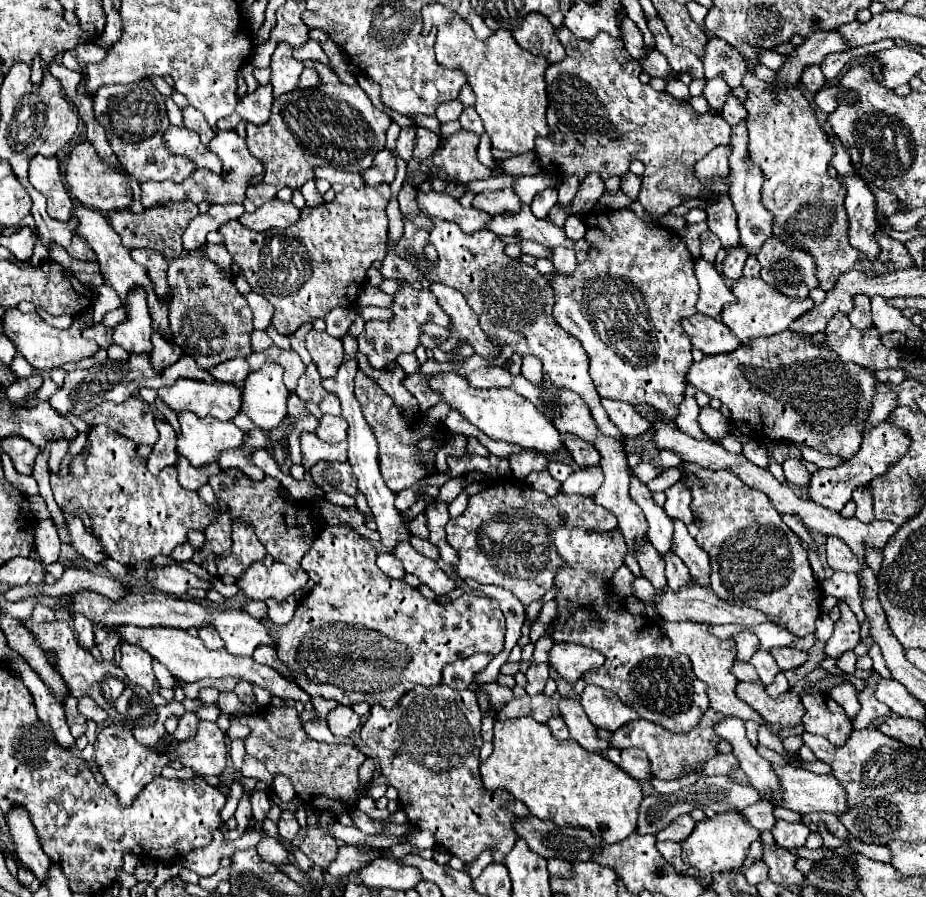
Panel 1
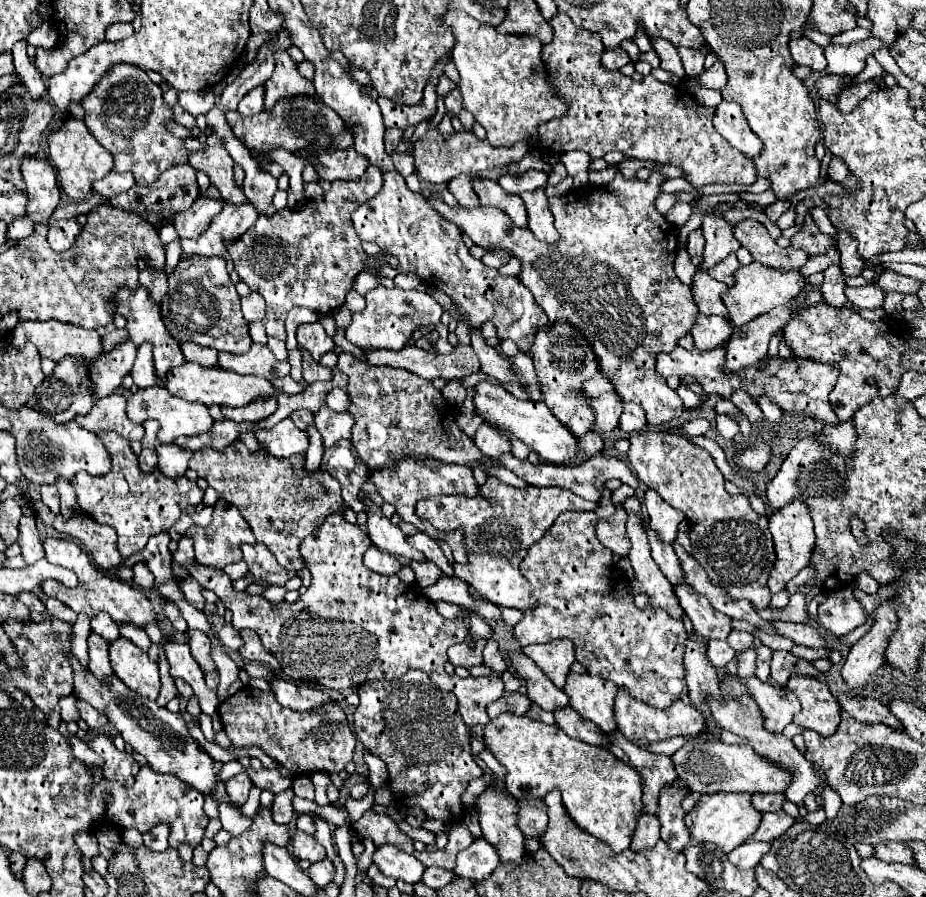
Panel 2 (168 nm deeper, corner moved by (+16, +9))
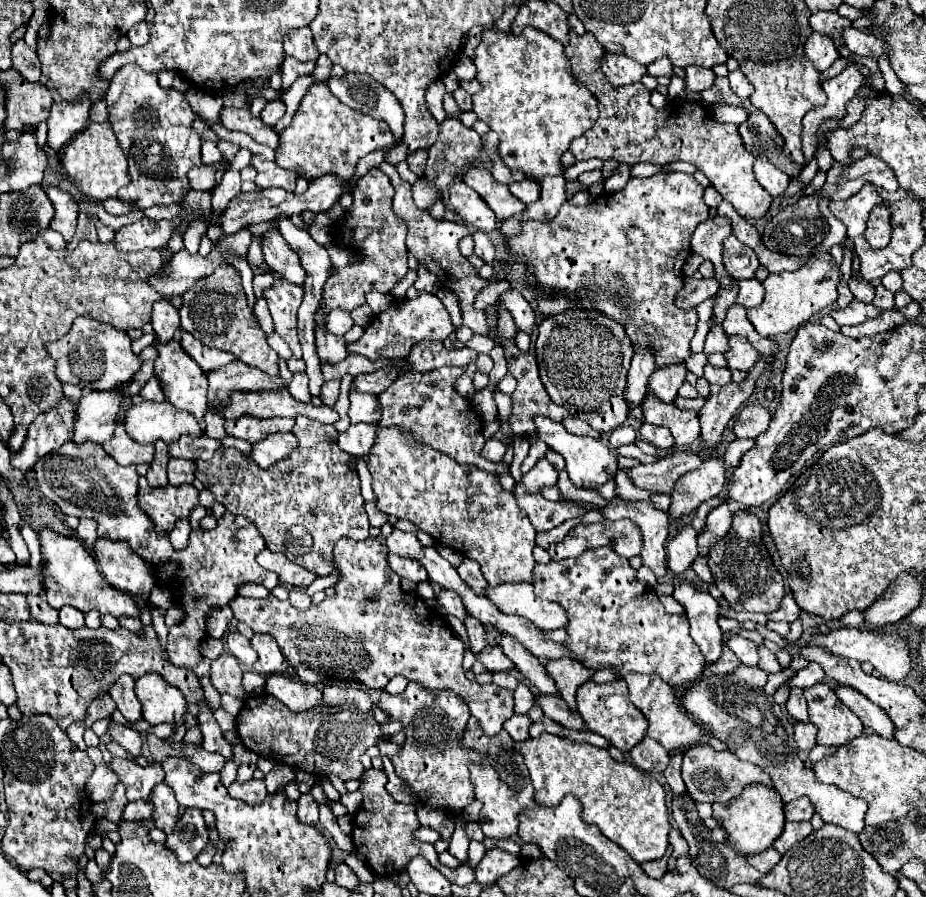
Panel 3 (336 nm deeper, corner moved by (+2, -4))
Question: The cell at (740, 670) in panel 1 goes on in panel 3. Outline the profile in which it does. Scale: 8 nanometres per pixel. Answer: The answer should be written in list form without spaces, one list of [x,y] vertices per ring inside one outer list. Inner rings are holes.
[[[724,632],[724,650],[722,650],[722,656],[714,664],[710,664],[706,668],[708,672],[712,672],[712,674],[730,674],[740,664],[740,660],[734,656],[734,652],[726,646],[726,640],[730,636],[734,636],[734,632]]]

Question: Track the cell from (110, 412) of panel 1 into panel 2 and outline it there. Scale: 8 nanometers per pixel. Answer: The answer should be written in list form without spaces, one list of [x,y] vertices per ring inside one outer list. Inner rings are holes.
[[[118,393],[98,399],[88,415],[76,415],[74,421],[92,433],[100,429],[110,429],[124,435],[130,441],[132,439],[140,441],[144,437],[144,427],[140,423],[134,423],[126,415],[126,399]]]

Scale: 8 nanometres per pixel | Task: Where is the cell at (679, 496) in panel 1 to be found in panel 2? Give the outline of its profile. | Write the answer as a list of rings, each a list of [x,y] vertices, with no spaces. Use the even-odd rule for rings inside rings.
[[[648,489],[646,497],[644,497],[644,509],[648,513],[648,521],[650,527],[656,529],[656,533],[660,535],[660,539],[664,539],[666,543],[672,543],[676,539],[678,533],[678,525],[684,519],[682,511],[676,511],[674,507],[670,507],[656,489]]]

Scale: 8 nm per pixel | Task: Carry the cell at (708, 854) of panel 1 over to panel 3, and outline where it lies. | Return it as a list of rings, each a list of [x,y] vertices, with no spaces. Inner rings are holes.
[[[748,784],[742,794],[730,802],[714,802],[714,818],[720,820],[722,828],[728,832],[728,842],[732,848],[736,848],[742,854],[758,854],[774,844],[774,840],[784,830],[784,802],[780,794],[764,784]]]

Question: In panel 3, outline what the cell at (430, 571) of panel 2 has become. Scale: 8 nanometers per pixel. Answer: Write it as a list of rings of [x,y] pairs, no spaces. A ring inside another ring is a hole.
[[[442,590],[442,592],[438,594],[438,598],[436,598],[436,604],[438,604],[438,608],[440,608],[444,614],[452,614],[452,616],[456,616],[456,618],[460,618],[460,620],[468,618],[468,612],[466,612],[466,608],[464,608],[464,604],[462,604],[462,598],[460,598],[456,592]]]

